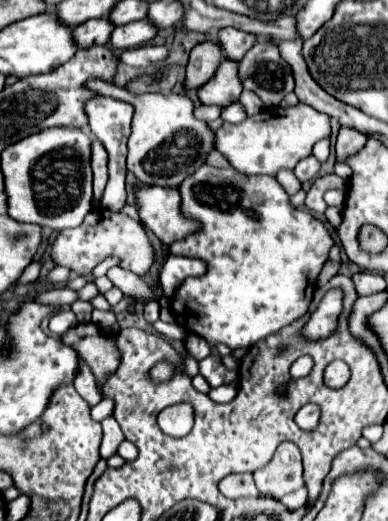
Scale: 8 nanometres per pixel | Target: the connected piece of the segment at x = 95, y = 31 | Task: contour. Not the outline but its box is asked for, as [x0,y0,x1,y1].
[72,18,114,50]

